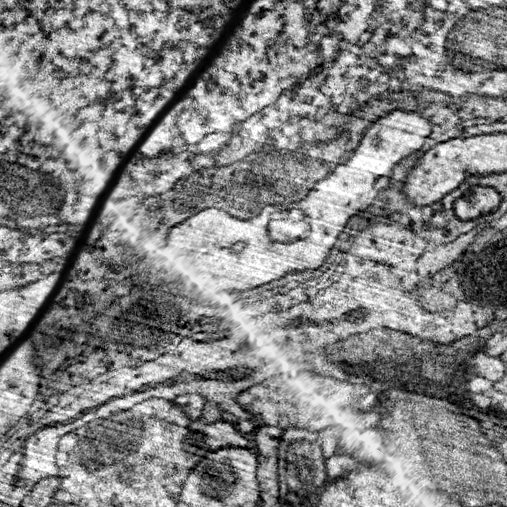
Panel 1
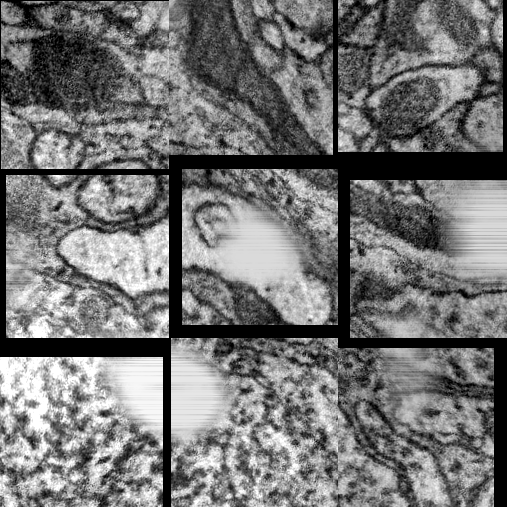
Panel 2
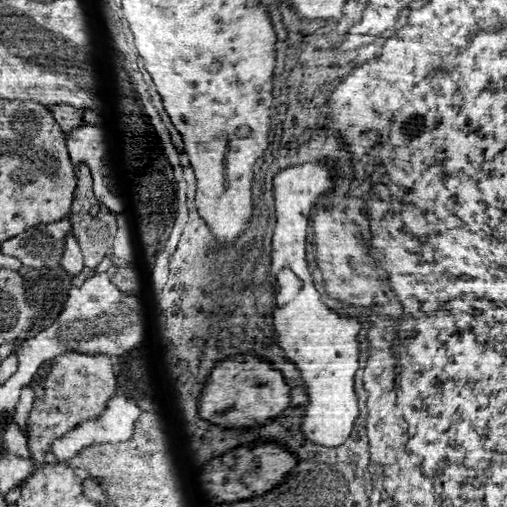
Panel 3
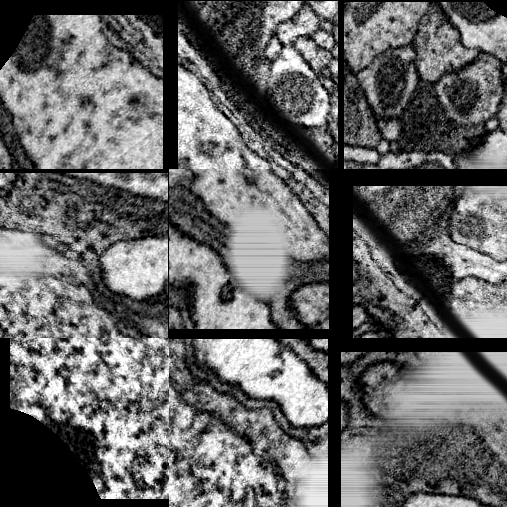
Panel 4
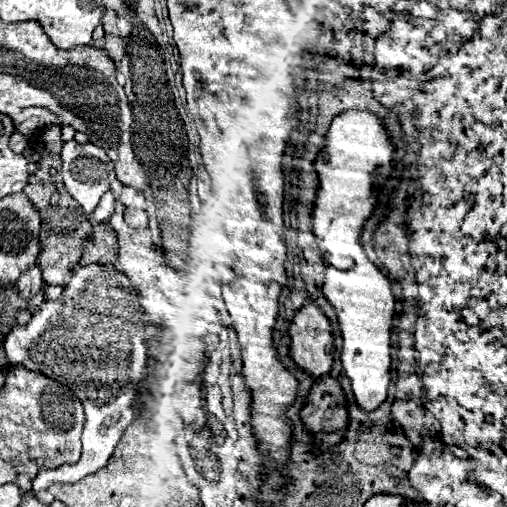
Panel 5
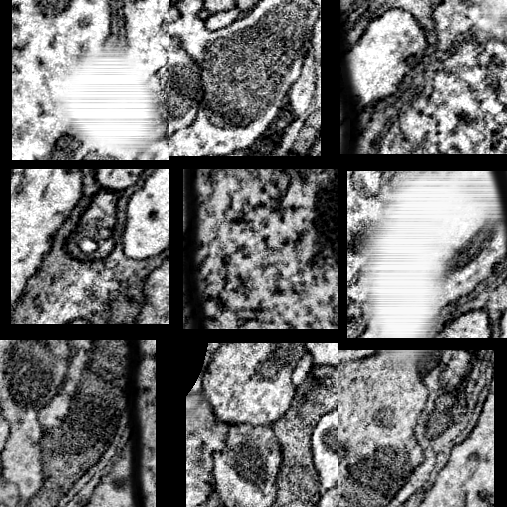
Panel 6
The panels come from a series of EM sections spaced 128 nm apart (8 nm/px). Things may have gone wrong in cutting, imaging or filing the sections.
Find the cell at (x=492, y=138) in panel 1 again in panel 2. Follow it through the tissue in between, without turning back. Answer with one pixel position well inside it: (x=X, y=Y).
(x=120, y=193)

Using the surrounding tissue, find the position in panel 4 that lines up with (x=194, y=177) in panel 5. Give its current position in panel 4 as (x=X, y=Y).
(x=256, y=136)

